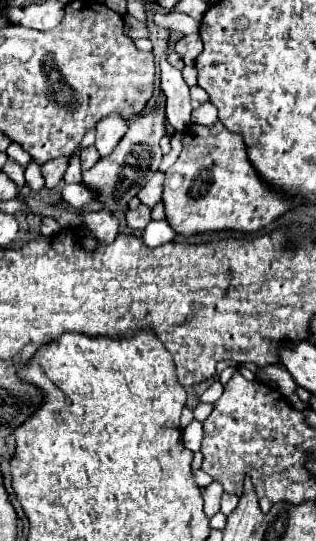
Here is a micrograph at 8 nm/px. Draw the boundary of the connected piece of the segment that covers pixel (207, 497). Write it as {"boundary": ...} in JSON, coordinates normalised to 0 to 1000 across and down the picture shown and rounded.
{"boundary":[[[668,891],[649,906],[642,906],[642,924],[649,924],[649,950],[668,957],[674,950],[693,946],[693,928],[699,928],[699,913],[706,902],[693,891]]]}

